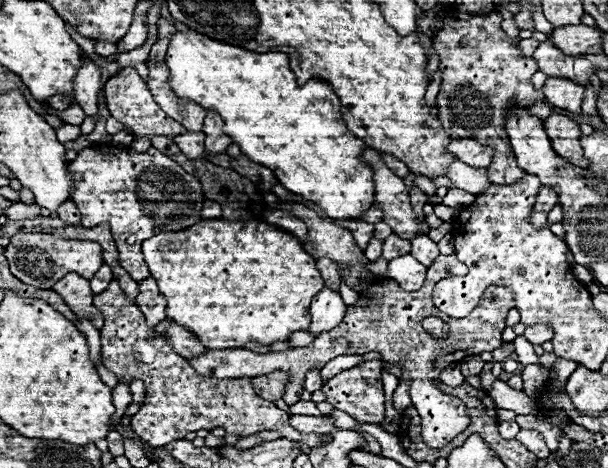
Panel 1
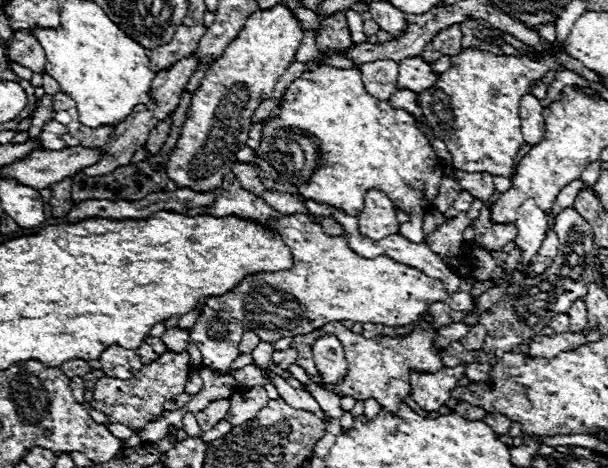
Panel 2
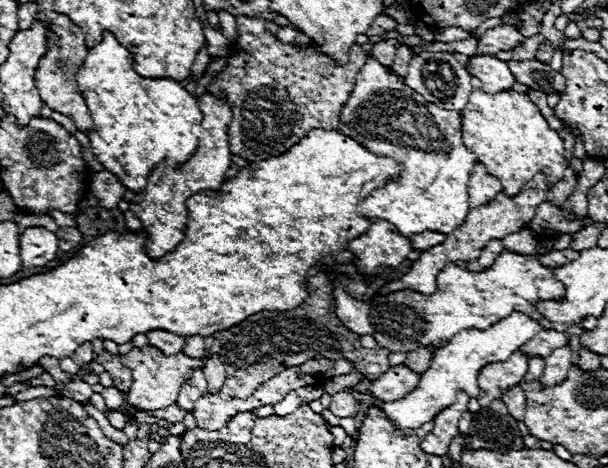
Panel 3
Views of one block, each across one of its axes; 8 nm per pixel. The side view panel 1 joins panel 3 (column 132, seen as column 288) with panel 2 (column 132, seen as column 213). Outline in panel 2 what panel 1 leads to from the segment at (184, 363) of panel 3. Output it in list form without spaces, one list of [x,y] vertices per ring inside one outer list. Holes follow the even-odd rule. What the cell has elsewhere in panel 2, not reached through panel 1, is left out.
[[[120,346],[106,348],[98,360],[100,360],[100,370],[106,376],[120,378],[120,380],[130,380],[144,366],[136,352]]]

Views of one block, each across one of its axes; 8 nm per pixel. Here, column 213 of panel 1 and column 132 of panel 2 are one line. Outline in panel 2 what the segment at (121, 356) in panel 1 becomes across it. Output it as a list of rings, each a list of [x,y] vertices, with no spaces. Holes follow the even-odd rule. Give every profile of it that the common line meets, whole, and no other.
[[[166,350],[158,360],[146,364],[132,380],[116,380],[110,376],[102,376],[94,386],[94,398],[90,406],[104,412],[110,422],[120,422],[132,430],[142,430],[164,412],[164,404],[168,400],[184,392],[190,368],[192,364],[188,352],[176,354]]]

